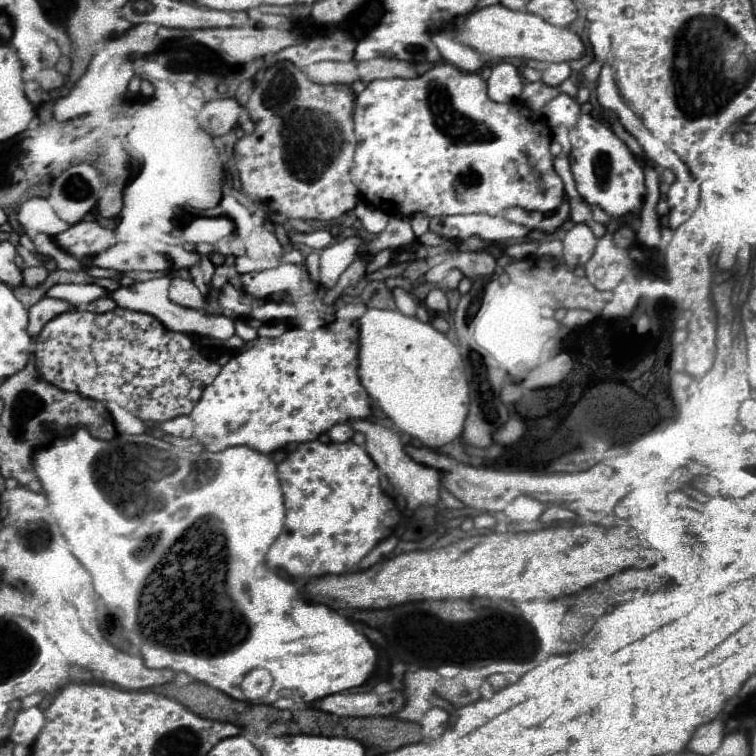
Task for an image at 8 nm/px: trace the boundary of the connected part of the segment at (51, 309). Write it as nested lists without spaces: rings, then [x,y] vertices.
[[[41,299],[39,303],[35,303],[29,309],[29,335],[37,337],[39,331],[45,327],[45,323],[49,323],[51,319],[55,319],[57,315],[65,313],[65,311],[73,311],[77,307],[69,307],[69,303],[61,303],[61,299]]]

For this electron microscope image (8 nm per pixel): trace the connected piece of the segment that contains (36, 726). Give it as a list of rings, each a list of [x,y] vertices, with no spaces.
[[[39,707],[21,709],[17,713],[17,719],[15,719],[15,725],[11,729],[11,737],[9,739],[13,743],[29,747],[37,739],[37,735],[43,729],[43,725],[45,725],[45,717],[43,717],[43,711]]]

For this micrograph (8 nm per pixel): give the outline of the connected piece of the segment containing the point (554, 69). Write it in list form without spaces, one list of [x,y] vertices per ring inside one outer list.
[[[551,63],[545,71],[543,71],[543,83],[549,87],[559,87],[567,77],[571,75],[569,63]]]

